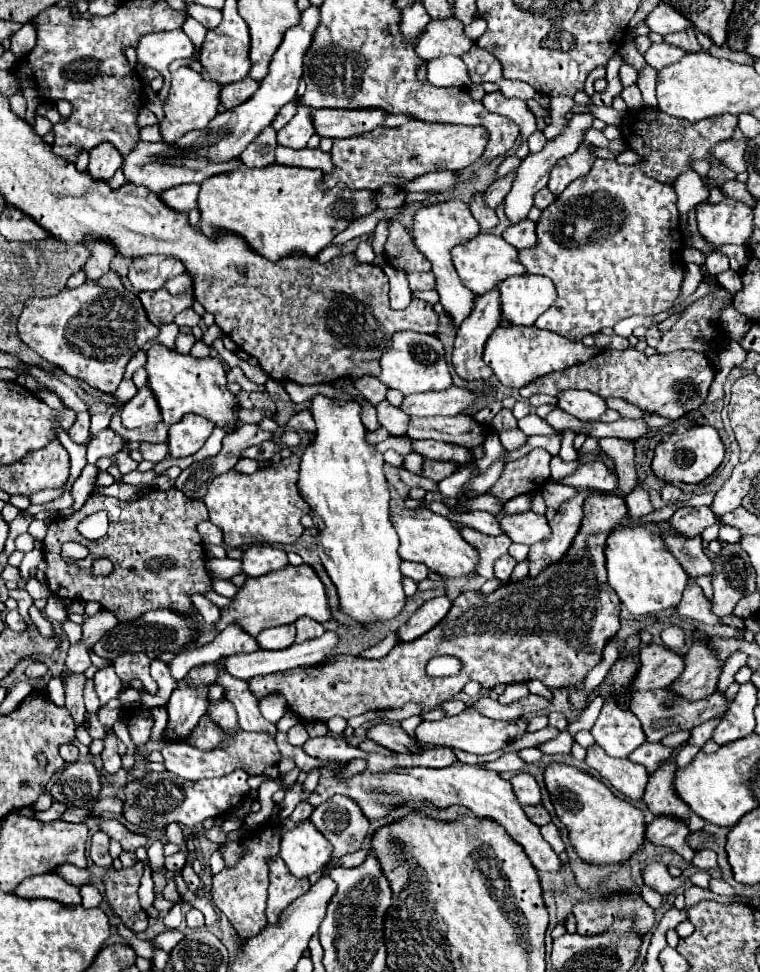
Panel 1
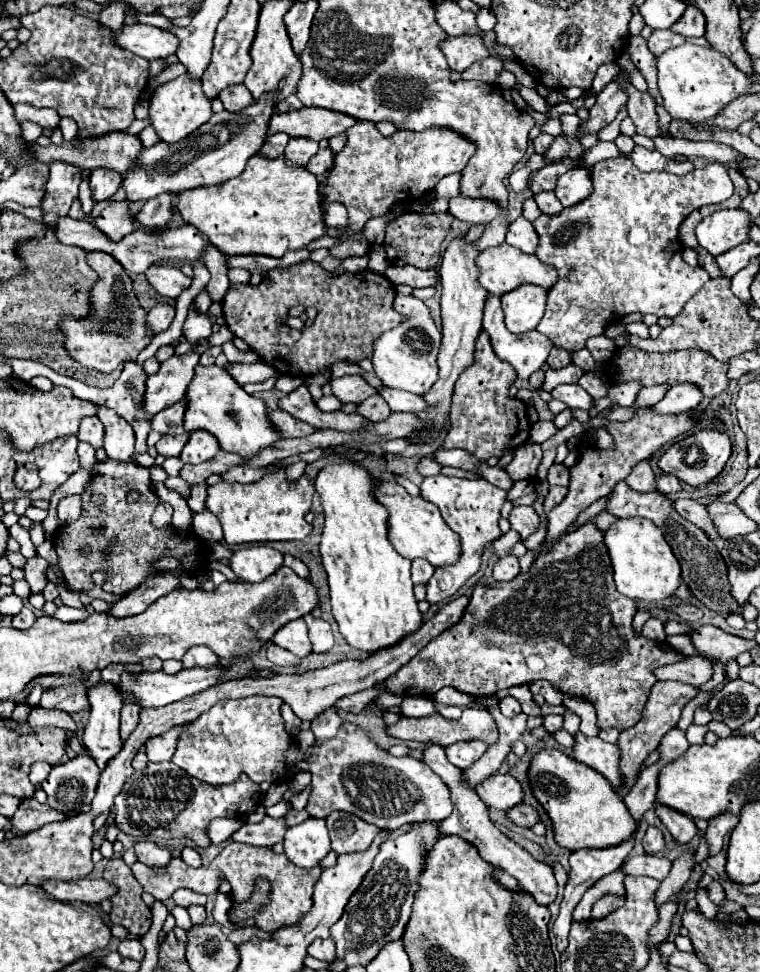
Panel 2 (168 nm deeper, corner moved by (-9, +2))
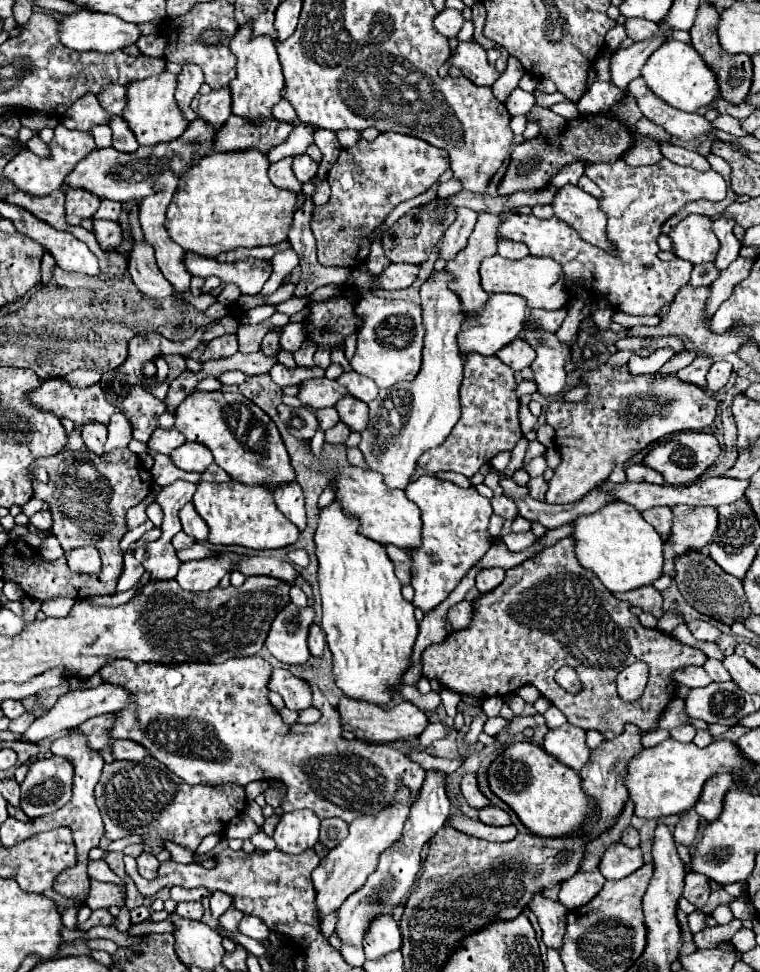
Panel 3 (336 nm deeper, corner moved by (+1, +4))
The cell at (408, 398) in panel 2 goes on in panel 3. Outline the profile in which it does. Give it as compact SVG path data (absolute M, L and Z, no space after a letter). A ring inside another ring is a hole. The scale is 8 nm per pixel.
M348 372L348 374L342 374L338 378L340 384L344 384L348 388L348 394L358 398L358 400L364 400L364 402L372 402L378 398L378 386L374 384L374 380L362 376L362 374L356 374L356 372Z

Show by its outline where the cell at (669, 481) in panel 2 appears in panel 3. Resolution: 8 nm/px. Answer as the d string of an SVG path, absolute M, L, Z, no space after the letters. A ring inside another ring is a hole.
M636 464L626 468L626 476L630 482L650 482L650 484L664 484L664 478L660 472L648 468L646 464Z

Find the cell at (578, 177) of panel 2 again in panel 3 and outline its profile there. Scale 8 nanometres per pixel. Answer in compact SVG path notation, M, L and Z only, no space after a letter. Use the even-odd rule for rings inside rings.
M566 184L558 188L552 200L552 208L554 214L570 222L570 226L576 228L584 240L612 252L606 240L606 218L602 212L598 212L598 200L594 196L574 184Z

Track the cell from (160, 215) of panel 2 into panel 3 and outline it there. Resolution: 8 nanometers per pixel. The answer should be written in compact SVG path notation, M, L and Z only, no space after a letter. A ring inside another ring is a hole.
M104 220L104 222L94 222L94 234L96 234L96 238L100 240L100 244L106 248L116 248L122 240L124 240L124 230L122 230L122 226L120 226L120 222L108 222L108 220Z

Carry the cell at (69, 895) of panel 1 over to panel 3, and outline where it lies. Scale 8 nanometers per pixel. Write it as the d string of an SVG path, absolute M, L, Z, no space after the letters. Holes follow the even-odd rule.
M90 880L90 892L86 898L86 906L92 910L96 908L110 908L110 906L122 906L124 904L124 890L116 884L106 884L98 880Z

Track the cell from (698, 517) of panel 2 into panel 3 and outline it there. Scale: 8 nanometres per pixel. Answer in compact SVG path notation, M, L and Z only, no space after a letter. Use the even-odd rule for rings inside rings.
M660 506L660 508L652 508L652 510L644 510L642 516L656 528L656 532L664 538L666 534L670 534L670 528L672 528L672 510L666 508L666 506Z

